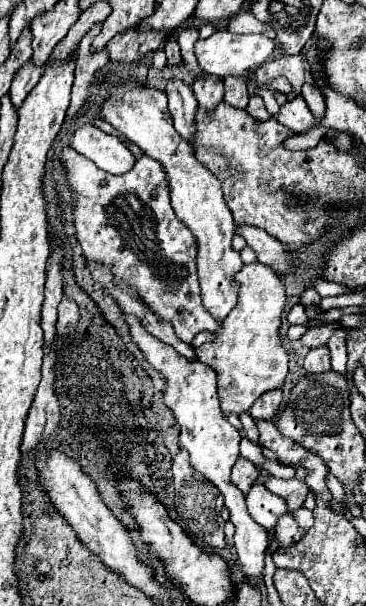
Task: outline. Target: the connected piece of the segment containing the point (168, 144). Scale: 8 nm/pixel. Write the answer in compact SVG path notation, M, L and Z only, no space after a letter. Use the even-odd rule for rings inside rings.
M133 80L115 84L111 88L111 96L103 104L101 114L105 122L119 130L129 142L137 144L143 154L151 156L161 164L169 184L171 206L177 218L191 230L197 242L197 272L203 306L217 322L223 322L225 316L237 306L239 284L235 280L235 274L243 268L243 260L239 252L231 246L231 240L235 236L235 222L229 206L223 200L221 184L193 156L193 148L185 140L181 140L181 136L177 136L167 108L167 96L163 92L139 86Z

